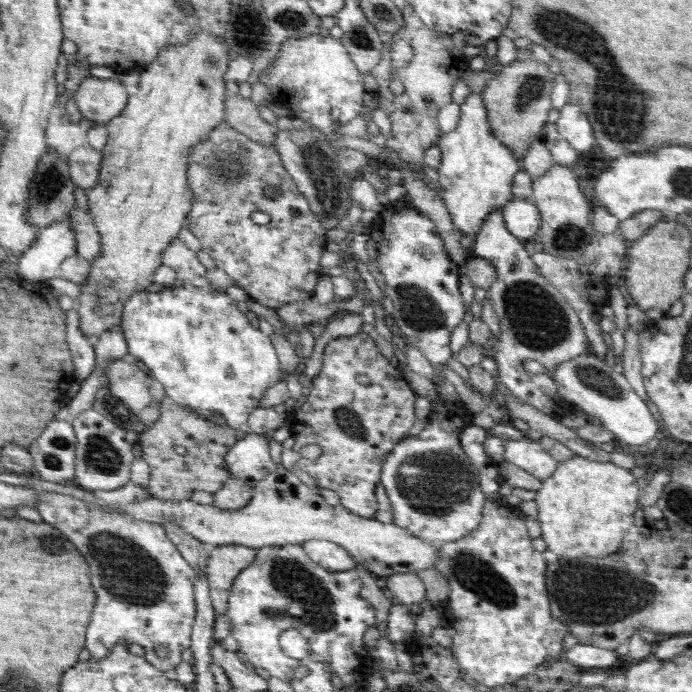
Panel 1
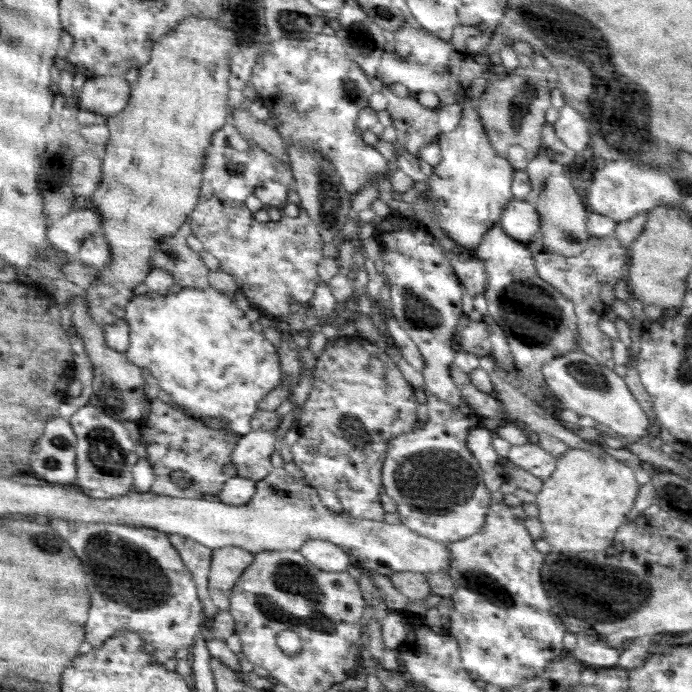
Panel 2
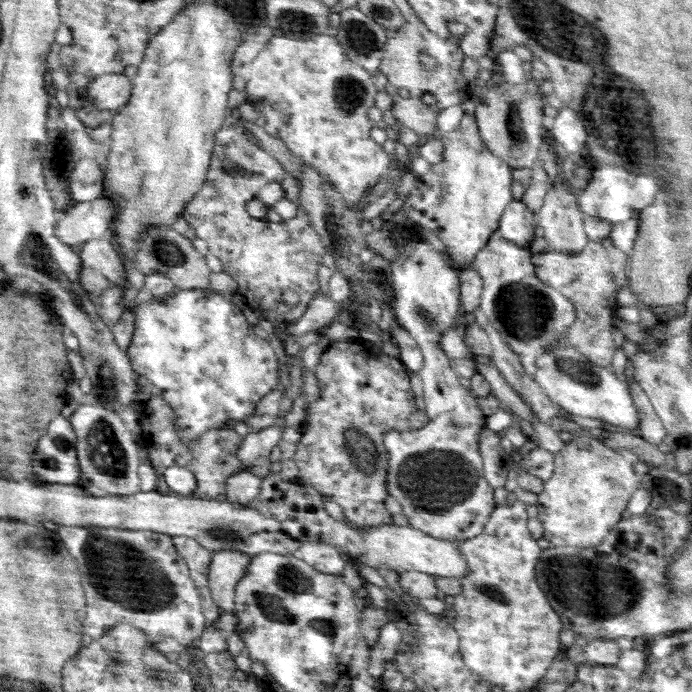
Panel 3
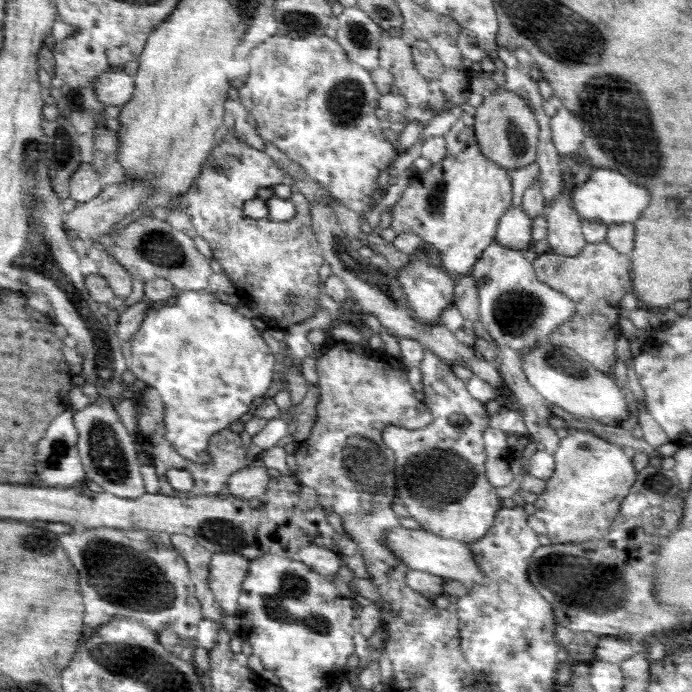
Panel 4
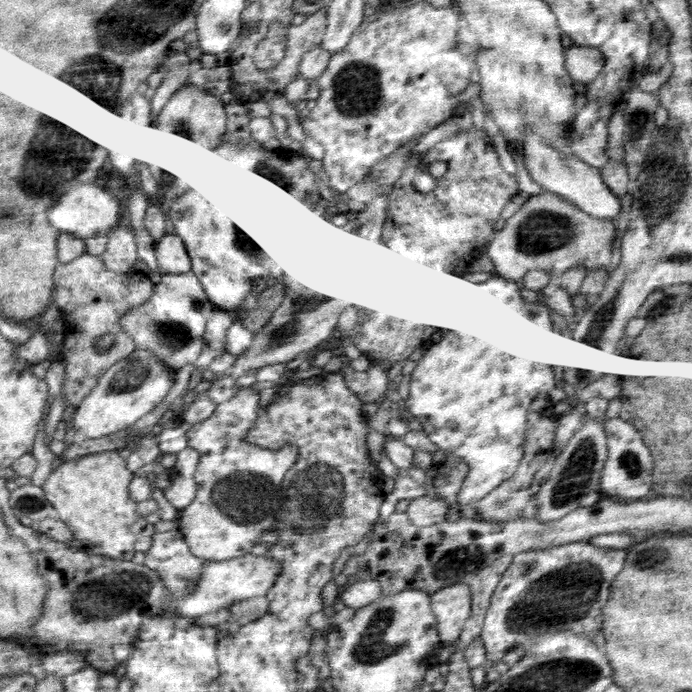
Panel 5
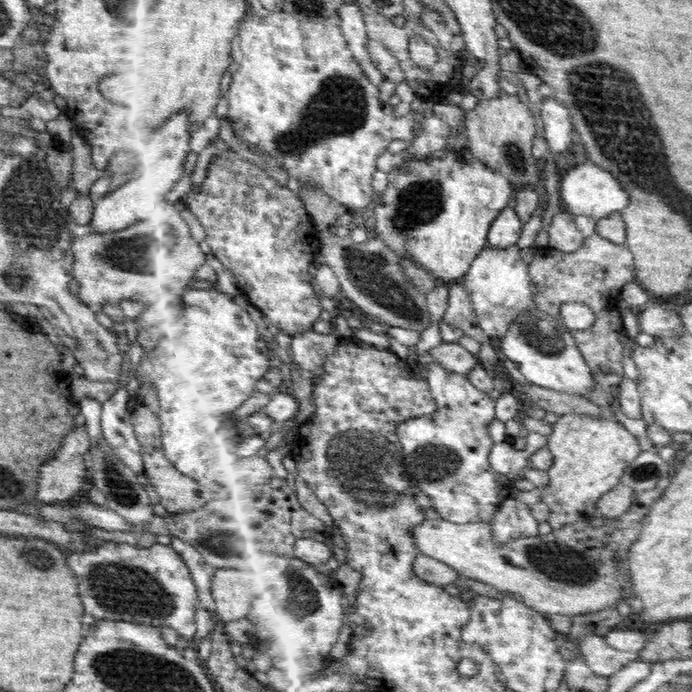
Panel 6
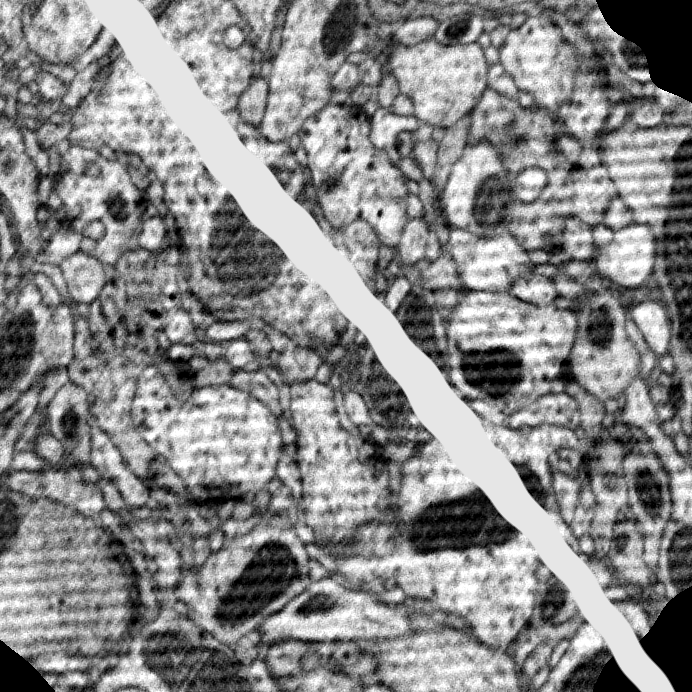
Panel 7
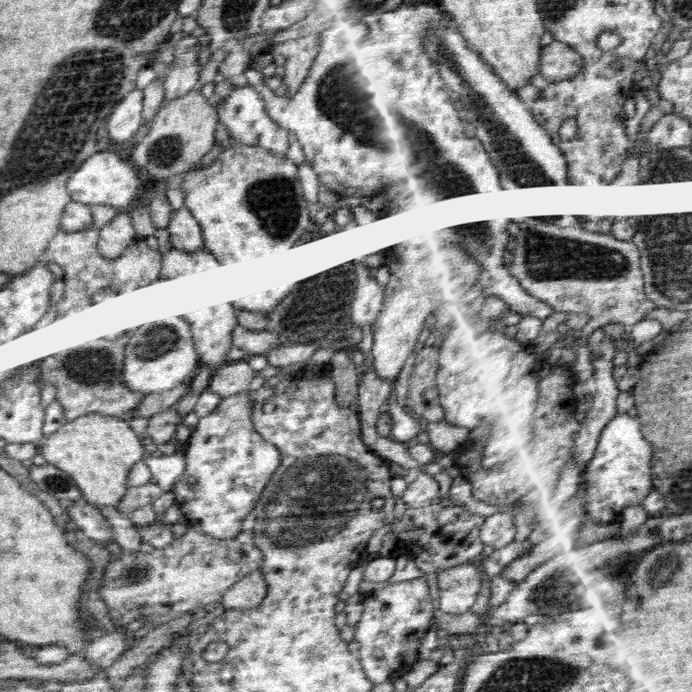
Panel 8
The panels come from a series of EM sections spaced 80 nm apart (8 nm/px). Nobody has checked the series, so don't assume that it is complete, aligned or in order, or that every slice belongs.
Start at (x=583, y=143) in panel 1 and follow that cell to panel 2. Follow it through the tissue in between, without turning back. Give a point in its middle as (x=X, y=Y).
(x=572, y=129)

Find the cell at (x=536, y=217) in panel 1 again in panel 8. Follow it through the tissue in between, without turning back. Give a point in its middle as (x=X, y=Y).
(x=184, y=234)

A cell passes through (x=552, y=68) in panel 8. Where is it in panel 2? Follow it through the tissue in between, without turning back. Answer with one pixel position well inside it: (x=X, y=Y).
(x=108, y=95)

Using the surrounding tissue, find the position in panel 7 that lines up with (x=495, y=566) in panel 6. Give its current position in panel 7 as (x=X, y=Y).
(x=295, y=67)

